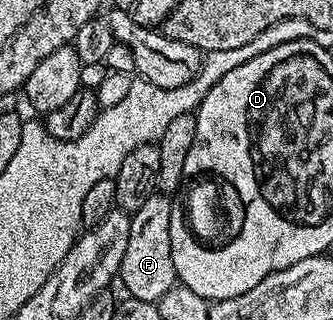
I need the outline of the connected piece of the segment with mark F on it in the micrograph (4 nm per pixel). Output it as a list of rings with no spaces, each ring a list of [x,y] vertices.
[[[154,193],[140,206],[139,210],[132,212],[129,224],[131,233],[127,237],[127,250],[123,252],[123,261],[119,272],[119,283],[125,286],[124,294],[130,299],[151,301],[157,303],[178,282],[175,261],[171,257],[171,213],[174,200],[168,194]]]

